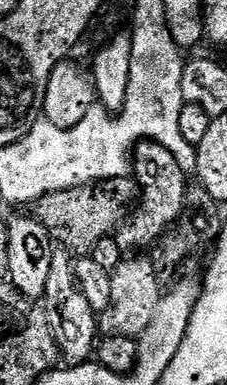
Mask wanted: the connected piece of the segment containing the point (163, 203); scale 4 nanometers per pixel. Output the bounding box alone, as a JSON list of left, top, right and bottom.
[115,140,191,252]

